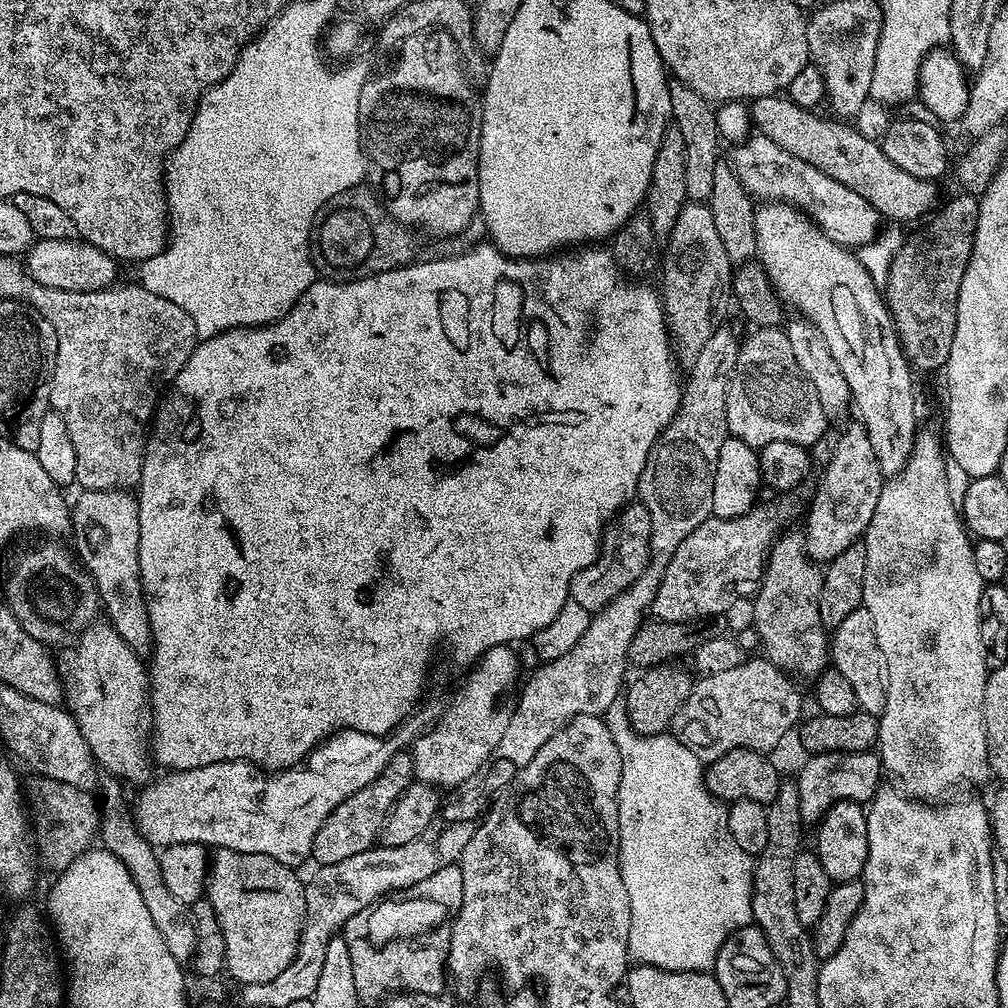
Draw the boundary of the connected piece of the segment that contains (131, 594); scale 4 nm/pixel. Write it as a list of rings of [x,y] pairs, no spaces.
[[[123,488],[114,490],[84,490],[79,493],[76,504],[71,505],[72,526],[70,536],[76,539],[75,555],[86,571],[92,576],[96,590],[100,593],[103,615],[110,621],[112,628],[130,646],[130,650],[144,658],[152,651],[152,627],[148,618],[148,607],[144,602],[144,587],[140,581],[140,559],[138,542],[140,541],[140,502],[131,491]]]

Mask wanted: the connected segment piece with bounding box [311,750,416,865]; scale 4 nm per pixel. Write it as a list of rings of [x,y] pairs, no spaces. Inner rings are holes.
[[[393,751],[390,762],[384,767],[382,774],[378,774],[378,778],[370,782],[370,786],[362,786],[358,794],[350,794],[350,798],[342,801],[330,814],[330,818],[322,822],[314,838],[311,859],[316,860],[317,865],[333,864],[343,862],[353,854],[362,854],[373,848],[379,841],[380,831],[383,830],[386,818],[392,813],[392,808],[398,802],[398,798],[415,780],[416,771],[411,751]]]

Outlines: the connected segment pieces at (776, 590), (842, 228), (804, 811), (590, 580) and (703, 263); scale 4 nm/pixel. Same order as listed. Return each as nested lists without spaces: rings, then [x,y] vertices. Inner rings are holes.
[[[799,531],[787,532],[777,536],[768,552],[760,591],[751,601],[751,623],[768,661],[793,677],[815,678],[830,664],[830,636],[820,617],[824,574],[821,565],[808,555],[803,535]]]
[[[759,134],[749,135],[733,148],[736,149],[730,159],[731,170],[742,182],[744,191],[757,201],[781,201],[799,209],[810,216],[834,243],[840,245],[863,246],[880,235],[880,212],[874,210],[874,206],[870,206],[862,194],[854,194],[854,190],[850,190],[850,186],[842,186],[842,182],[834,182],[834,178],[818,170],[818,166],[810,166],[810,162],[794,158],[794,154],[789,154],[782,150],[782,146]]]
[[[875,751],[866,752],[817,752],[807,757],[808,761],[800,768],[800,777],[795,777],[798,786],[798,806],[800,819],[805,825],[819,825],[820,819],[827,814],[840,800],[854,800],[857,802],[871,801],[877,788],[881,787],[882,765],[880,757]]]
[[[629,502],[624,505],[618,519],[605,527],[602,554],[597,556],[596,562],[574,574],[568,591],[570,600],[585,607],[591,614],[601,612],[619,592],[630,587],[644,573],[651,554],[650,510],[646,510],[646,506],[642,503]],[[615,576],[616,580],[612,580]]]
[[[707,203],[685,204],[682,214],[678,214],[674,222],[674,230],[667,233],[666,240],[668,249],[662,252],[664,315],[675,355],[681,361],[684,359],[685,365],[691,366],[698,358],[698,350],[706,346],[710,334],[725,323],[728,304],[730,308],[734,265],[726,254],[726,246],[722,246],[722,238],[718,238],[714,214]]]

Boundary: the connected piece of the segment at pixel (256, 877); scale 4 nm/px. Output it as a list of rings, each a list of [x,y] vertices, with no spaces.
[[[221,848],[215,855],[211,857],[207,873],[206,899],[212,905],[222,930],[227,975],[232,975],[242,986],[270,982],[278,978],[278,974],[282,974],[290,962],[294,962],[296,951],[300,949],[306,918],[304,884],[292,873],[295,871],[289,865],[266,854],[242,854]]]

